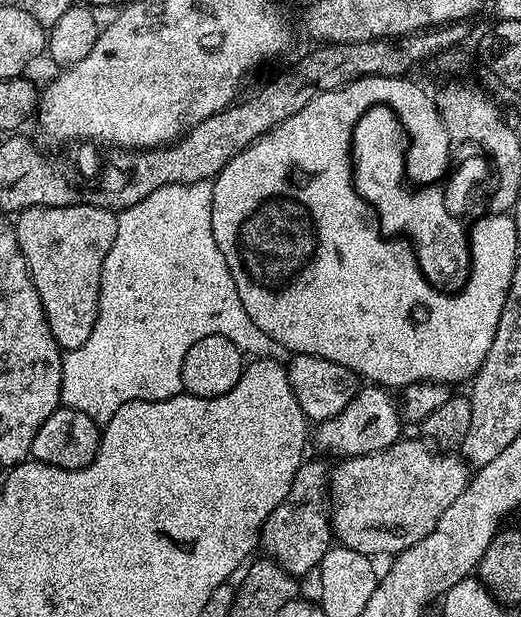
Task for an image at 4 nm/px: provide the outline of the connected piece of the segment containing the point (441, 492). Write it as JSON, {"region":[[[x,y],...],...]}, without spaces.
{"region":[[[401,438],[386,449],[372,455],[345,458],[337,462],[340,463],[337,467],[331,468],[330,522],[333,536],[341,548],[348,548],[369,557],[395,557],[422,541],[422,537],[426,537],[426,533],[430,533],[434,525],[438,525],[438,517],[442,517],[442,513],[446,513],[446,509],[450,509],[450,505],[454,505],[454,501],[468,487],[470,467],[459,454],[441,453],[427,442],[417,439]]]}

